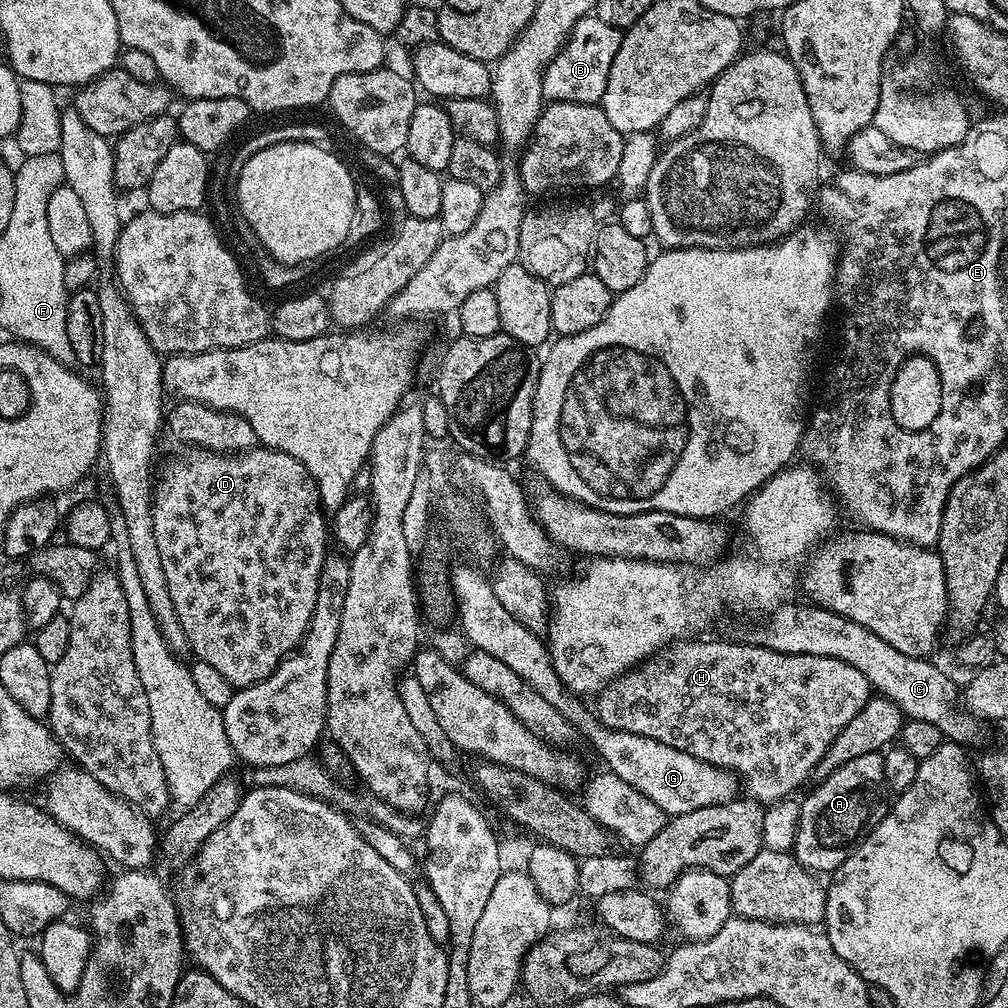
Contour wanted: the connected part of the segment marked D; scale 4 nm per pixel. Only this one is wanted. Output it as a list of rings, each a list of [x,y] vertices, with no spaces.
[[[257,446],[250,448],[246,452],[234,452],[231,454],[225,454],[223,452],[209,452],[205,451],[204,456],[200,460],[200,468],[196,464],[187,464],[184,460],[176,460],[168,469],[164,472],[164,477],[159,477],[158,483],[154,488],[154,499],[152,502],[152,517],[154,518],[154,539],[158,542],[158,554],[162,554],[162,570],[166,570],[166,586],[170,586],[170,598],[174,602],[174,610],[178,614],[178,622],[182,622],[182,630],[186,634],[188,639],[188,647],[191,655],[196,655],[198,659],[204,664],[209,664],[222,679],[228,684],[233,684],[233,689],[239,690],[241,688],[249,688],[252,684],[257,684],[265,680],[268,675],[275,668],[283,662],[285,656],[290,655],[291,652],[295,652],[299,648],[301,642],[304,640],[306,630],[310,626],[310,618],[314,614],[314,602],[318,602],[318,582],[320,581],[320,575],[322,574],[322,562],[324,557],[329,555],[330,548],[328,548],[328,540],[330,544],[330,528],[326,523],[326,513],[323,504],[320,503],[320,495],[318,494],[318,486],[314,482],[314,478],[306,470],[306,466],[302,466],[302,462],[298,462],[298,458],[290,458],[290,454],[285,452],[279,452],[273,448],[265,448],[263,446]]]

